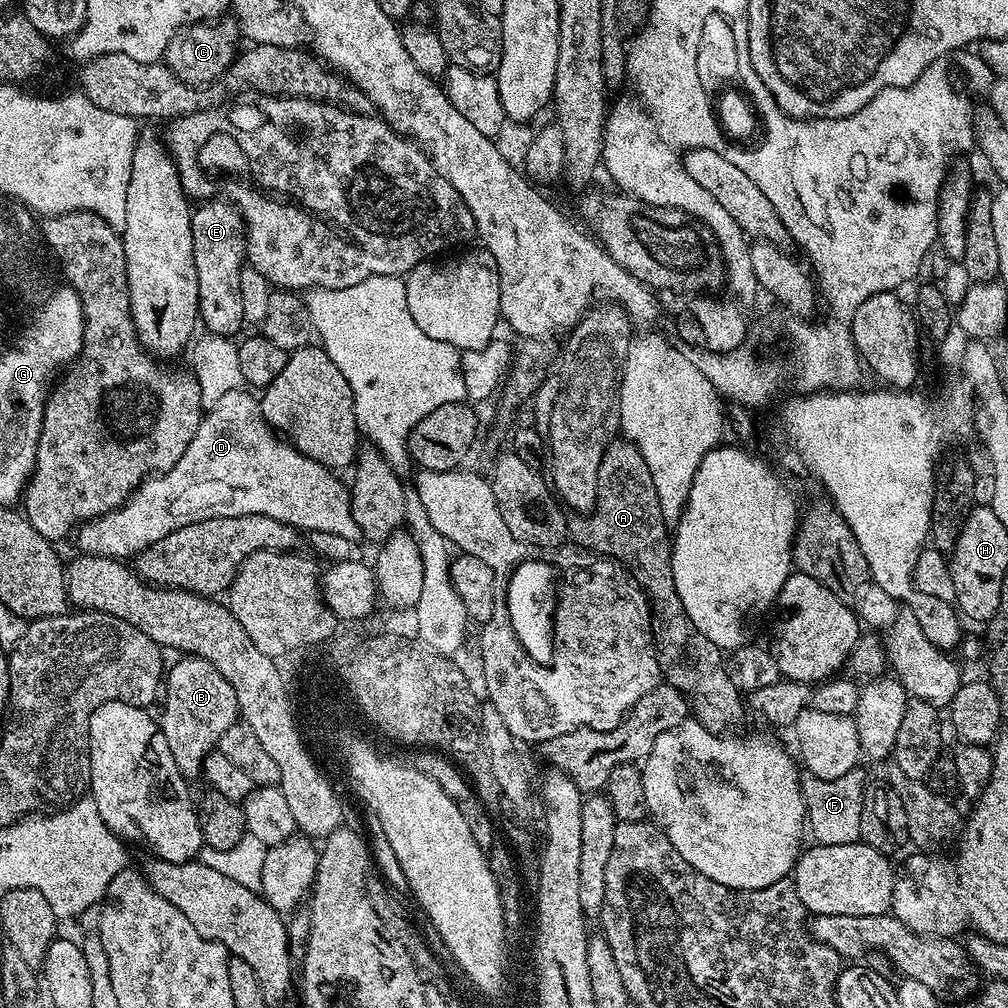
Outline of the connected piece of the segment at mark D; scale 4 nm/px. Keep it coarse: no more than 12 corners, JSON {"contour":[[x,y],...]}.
{"contour":[[251,391],[186,454],[80,525],[134,558],[206,518],[266,514],[359,541],[337,473],[274,431]]}

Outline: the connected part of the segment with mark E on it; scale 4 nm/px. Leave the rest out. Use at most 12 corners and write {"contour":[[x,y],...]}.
{"contour":[[233,203],[192,213],[199,323],[239,337],[248,250]]}

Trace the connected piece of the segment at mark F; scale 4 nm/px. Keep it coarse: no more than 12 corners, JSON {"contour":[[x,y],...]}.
{"contour":[[799,771],[815,843],[860,840],[866,772]]}

